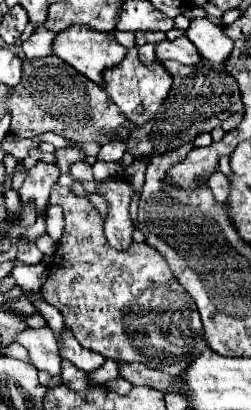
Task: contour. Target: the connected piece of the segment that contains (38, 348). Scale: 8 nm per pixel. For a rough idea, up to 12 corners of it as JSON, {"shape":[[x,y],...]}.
{"shape":[[49,327],[19,333],[31,363],[61,375],[61,355]]}

